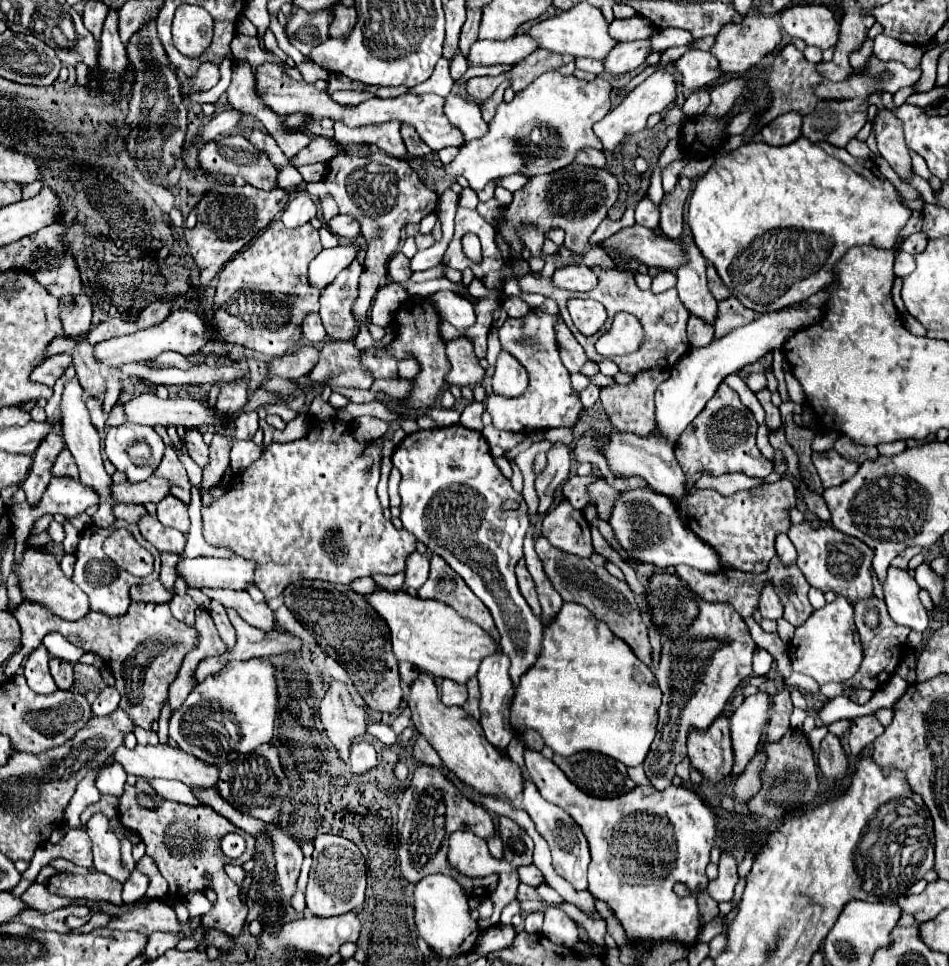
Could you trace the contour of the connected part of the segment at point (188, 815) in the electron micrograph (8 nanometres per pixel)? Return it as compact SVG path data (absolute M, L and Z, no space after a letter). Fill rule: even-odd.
M140 778L133 786L126 786L126 790L120 798L118 818L124 826L128 826L128 830L136 832L144 840L146 854L150 858L154 858L160 874L168 882L170 900L186 900L188 894L194 894L194 892L206 894L208 890L214 890L218 898L212 904L212 910L202 916L202 924L224 930L230 936L240 936L240 932L246 924L248 906L240 898L240 888L236 886L236 882L230 880L228 874L224 872L224 866L226 864L244 864L246 860L250 860L256 850L254 836L236 828L230 820L226 820L224 816L214 812L214 808L210 808L209 805L188 806L188 804L170 802L170 800L160 798L153 794L153 789L145 778ZM140 794L150 795L154 801L154 808L140 806L138 803ZM228 832L236 832L246 840L246 852L244 852L244 856L240 856L236 860L228 858L220 848L220 842Z

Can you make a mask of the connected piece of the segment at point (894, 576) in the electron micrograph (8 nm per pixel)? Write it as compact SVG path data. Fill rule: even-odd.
M888 568L888 578L884 586L884 600L888 606L888 614L896 624L908 626L910 630L924 632L928 628L928 612L918 598L918 582L906 572L898 568Z

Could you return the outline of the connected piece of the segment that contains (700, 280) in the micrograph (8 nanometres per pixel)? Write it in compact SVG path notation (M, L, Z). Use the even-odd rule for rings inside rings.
M686 234L680 238L684 254L688 254L688 264L678 268L678 296L688 308L690 314L700 316L704 322L714 324L716 320L716 300L706 286L706 266L708 262L700 256L700 250L692 244L692 236Z

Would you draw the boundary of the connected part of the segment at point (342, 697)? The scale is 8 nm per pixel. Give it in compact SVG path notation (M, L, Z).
M332 678L324 700L320 702L320 720L340 758L348 760L348 750L354 738L366 734L364 706L358 706L348 690L348 684Z

